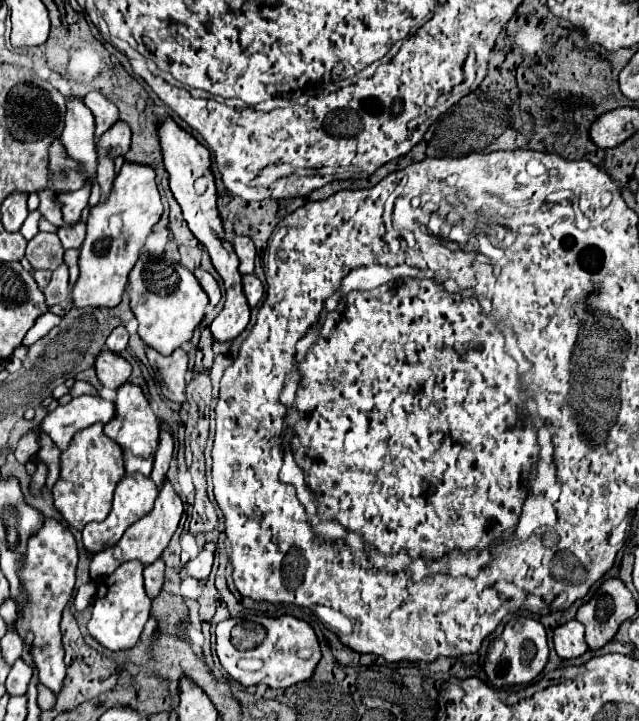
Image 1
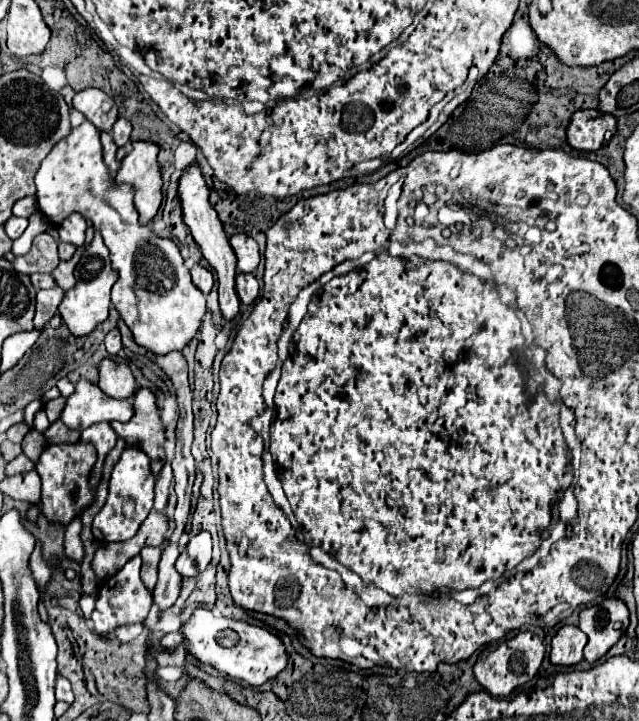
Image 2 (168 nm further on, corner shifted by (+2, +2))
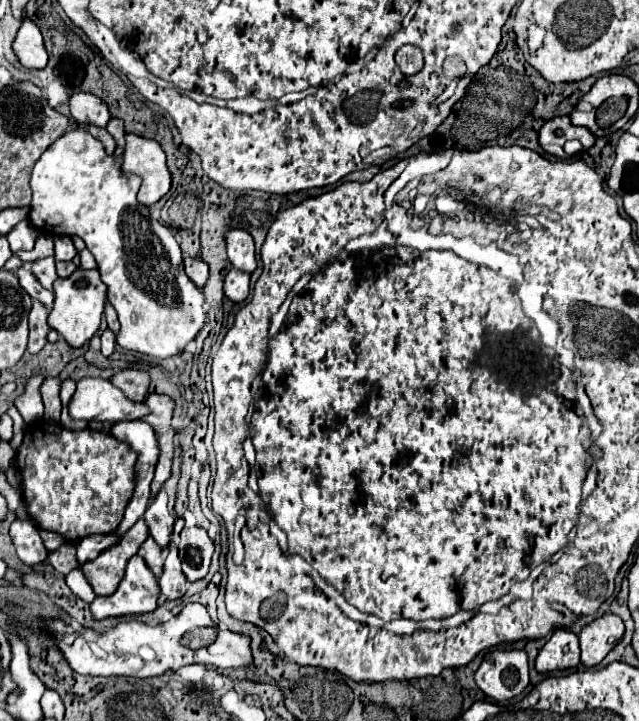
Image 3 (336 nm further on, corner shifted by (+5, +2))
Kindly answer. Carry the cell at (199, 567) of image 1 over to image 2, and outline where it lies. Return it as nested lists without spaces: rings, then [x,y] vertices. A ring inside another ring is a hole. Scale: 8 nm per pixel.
[[[199,532],[187,542],[185,550],[177,558],[175,568],[181,576],[193,578],[199,576],[209,566],[209,562],[211,562],[211,534]]]

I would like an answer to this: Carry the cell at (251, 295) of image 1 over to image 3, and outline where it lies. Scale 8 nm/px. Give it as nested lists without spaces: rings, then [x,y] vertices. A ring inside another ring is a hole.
[[[230,270],[224,278],[224,294],[236,304],[244,302],[250,294],[250,274]]]

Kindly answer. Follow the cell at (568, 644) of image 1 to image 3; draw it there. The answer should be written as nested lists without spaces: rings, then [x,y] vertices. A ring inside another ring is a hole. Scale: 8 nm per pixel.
[[[564,628],[554,630],[554,634],[550,636],[550,640],[544,644],[544,648],[536,658],[538,672],[564,670],[564,668],[574,668],[578,664],[580,664],[578,636]]]

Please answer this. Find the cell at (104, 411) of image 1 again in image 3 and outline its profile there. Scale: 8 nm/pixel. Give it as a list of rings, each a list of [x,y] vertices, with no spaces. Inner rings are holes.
[[[82,378],[68,404],[72,420],[120,422],[146,416],[148,408],[142,402],[128,400],[116,386],[102,378]]]

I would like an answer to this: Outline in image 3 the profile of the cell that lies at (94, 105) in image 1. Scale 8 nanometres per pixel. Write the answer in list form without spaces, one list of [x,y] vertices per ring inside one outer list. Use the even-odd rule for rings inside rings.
[[[76,92],[70,96],[70,114],[80,124],[94,124],[94,126],[106,126],[110,122],[108,106],[102,98],[90,94],[90,92]]]

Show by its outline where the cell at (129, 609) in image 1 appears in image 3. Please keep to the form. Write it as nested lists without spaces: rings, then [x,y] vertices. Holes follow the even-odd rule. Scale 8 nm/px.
[[[136,554],[126,566],[126,574],[120,586],[110,596],[98,596],[90,604],[90,614],[94,620],[110,616],[132,616],[152,612],[158,606],[158,580],[146,566],[146,562]]]

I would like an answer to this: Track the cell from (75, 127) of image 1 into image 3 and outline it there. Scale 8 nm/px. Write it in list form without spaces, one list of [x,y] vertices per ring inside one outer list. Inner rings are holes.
[[[86,128],[68,130],[54,144],[50,144],[32,170],[32,204],[30,204],[30,222],[38,232],[46,236],[80,236],[86,242],[86,248],[94,254],[100,276],[108,286],[108,300],[118,312],[120,334],[118,344],[126,350],[142,352],[154,358],[170,358],[184,350],[184,346],[196,338],[198,330],[206,322],[204,296],[186,276],[182,266],[182,252],[174,234],[152,220],[146,206],[140,206],[136,192],[140,180],[134,174],[122,176],[120,164],[114,156],[108,156],[102,148],[102,142],[96,140]]]

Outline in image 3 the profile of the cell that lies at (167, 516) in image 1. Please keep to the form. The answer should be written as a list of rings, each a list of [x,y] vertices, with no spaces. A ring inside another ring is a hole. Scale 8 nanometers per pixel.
[[[138,520],[138,524],[134,524],[134,528],[130,528],[130,532],[126,532],[126,536],[122,536],[122,540],[118,544],[100,552],[100,556],[96,560],[80,566],[86,574],[86,580],[92,584],[92,588],[98,596],[110,596],[110,592],[114,592],[114,588],[118,588],[118,580],[122,580],[126,562],[138,552],[140,544],[148,536],[150,534],[148,534],[146,522]]]

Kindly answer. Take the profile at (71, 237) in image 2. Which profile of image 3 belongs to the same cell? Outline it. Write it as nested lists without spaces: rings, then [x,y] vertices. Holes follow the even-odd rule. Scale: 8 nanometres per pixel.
[[[54,236],[54,258],[56,260],[72,260],[76,254],[78,252],[70,236]]]

